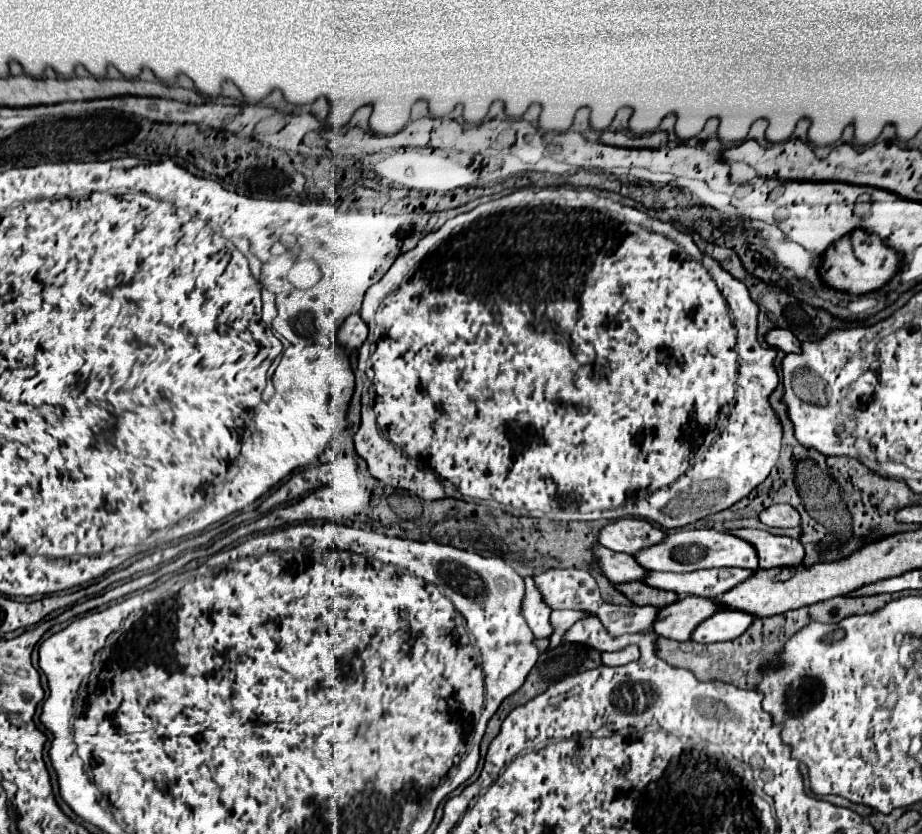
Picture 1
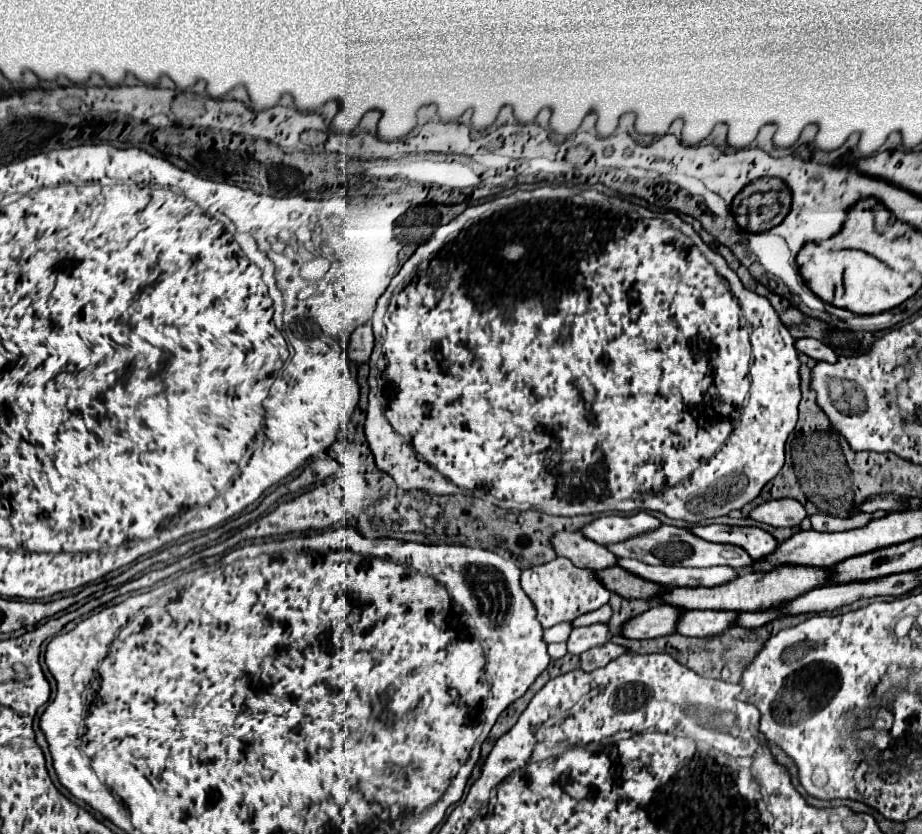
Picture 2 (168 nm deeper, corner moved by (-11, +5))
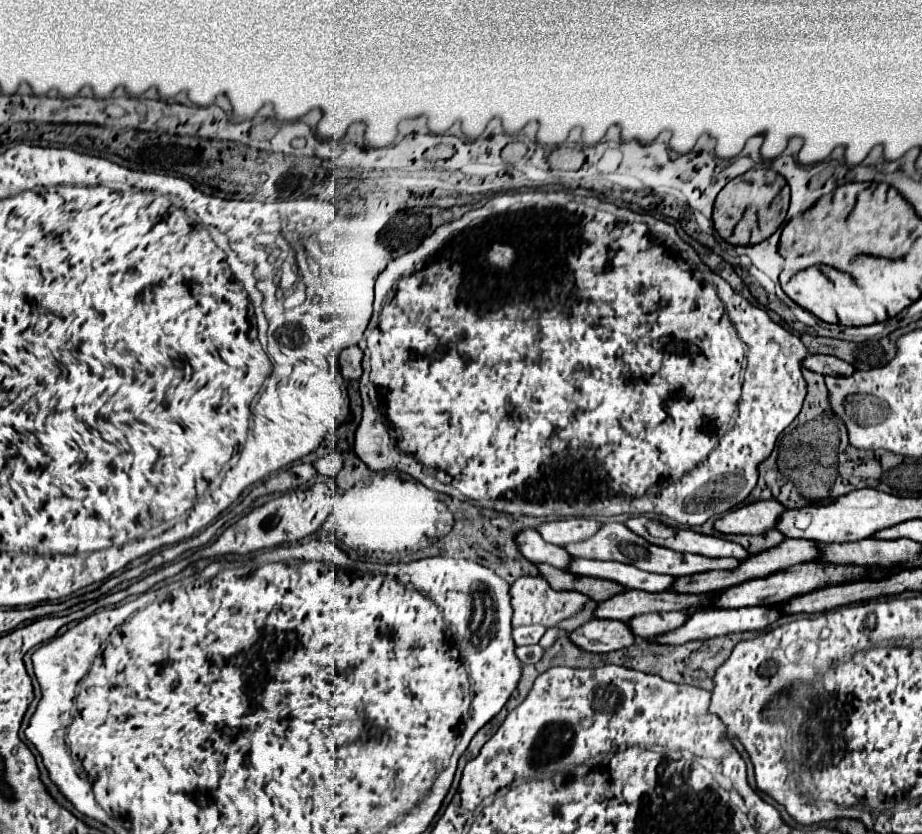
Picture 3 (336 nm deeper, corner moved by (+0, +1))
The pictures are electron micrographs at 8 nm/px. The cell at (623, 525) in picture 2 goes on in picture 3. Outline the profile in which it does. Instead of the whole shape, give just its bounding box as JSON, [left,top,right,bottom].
[538,518,602,544]

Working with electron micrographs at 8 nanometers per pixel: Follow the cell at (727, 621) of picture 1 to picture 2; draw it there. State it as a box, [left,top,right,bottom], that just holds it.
[677,610,739,636]

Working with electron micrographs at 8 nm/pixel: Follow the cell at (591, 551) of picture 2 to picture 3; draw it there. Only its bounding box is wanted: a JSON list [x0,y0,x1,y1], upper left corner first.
[516,528,570,568]

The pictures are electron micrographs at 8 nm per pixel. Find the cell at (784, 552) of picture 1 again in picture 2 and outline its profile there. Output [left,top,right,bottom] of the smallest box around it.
[693,524,779,560]

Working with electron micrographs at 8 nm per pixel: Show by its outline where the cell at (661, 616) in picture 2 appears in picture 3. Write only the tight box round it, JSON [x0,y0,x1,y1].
[568,620,634,654]

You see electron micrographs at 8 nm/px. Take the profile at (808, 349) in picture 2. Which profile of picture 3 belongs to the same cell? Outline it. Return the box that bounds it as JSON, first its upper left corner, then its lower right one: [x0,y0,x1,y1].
[802,356,856,376]

